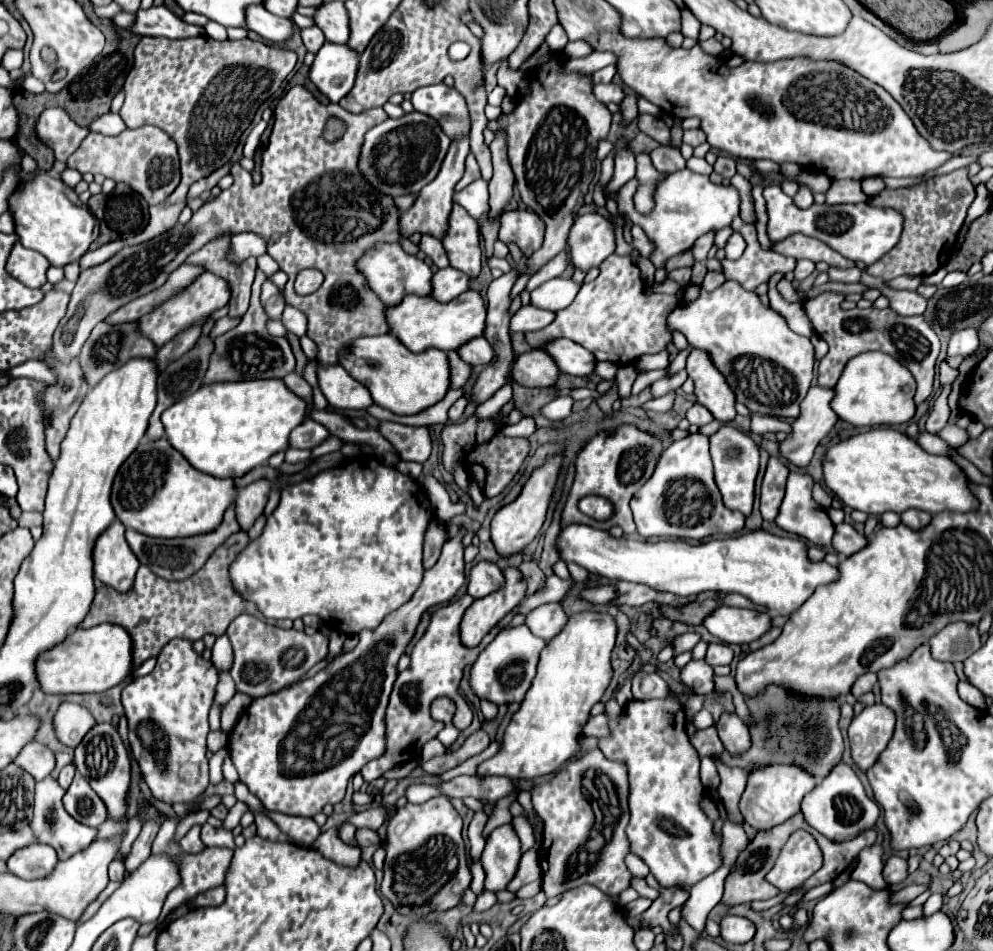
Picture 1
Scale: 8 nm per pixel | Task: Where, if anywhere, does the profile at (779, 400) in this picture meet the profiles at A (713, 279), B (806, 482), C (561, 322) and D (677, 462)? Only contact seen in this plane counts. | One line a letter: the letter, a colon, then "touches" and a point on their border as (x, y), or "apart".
A: touches (714, 289)
B: apart
C: touches (669, 315)
D: apart

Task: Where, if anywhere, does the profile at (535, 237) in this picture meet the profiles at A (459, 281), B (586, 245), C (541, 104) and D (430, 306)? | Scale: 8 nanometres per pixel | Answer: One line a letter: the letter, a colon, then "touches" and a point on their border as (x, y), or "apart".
A: apart
B: apart
C: touches (544, 230)
D: apart

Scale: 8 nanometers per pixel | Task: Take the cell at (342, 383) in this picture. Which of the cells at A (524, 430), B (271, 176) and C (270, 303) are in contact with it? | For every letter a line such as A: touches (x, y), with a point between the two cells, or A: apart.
A: apart
B: touches (328, 365)
C: apart

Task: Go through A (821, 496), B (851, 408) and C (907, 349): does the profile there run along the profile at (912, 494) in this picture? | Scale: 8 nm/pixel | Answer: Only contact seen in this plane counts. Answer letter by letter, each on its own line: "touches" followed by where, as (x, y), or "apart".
A: touches (829, 490)
B: touches (875, 426)
C: apart

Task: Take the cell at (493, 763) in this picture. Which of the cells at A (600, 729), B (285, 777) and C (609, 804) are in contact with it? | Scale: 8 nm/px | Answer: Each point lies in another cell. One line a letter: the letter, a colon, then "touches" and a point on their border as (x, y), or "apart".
A: touches (584, 726)
B: apart
C: touches (561, 768)

